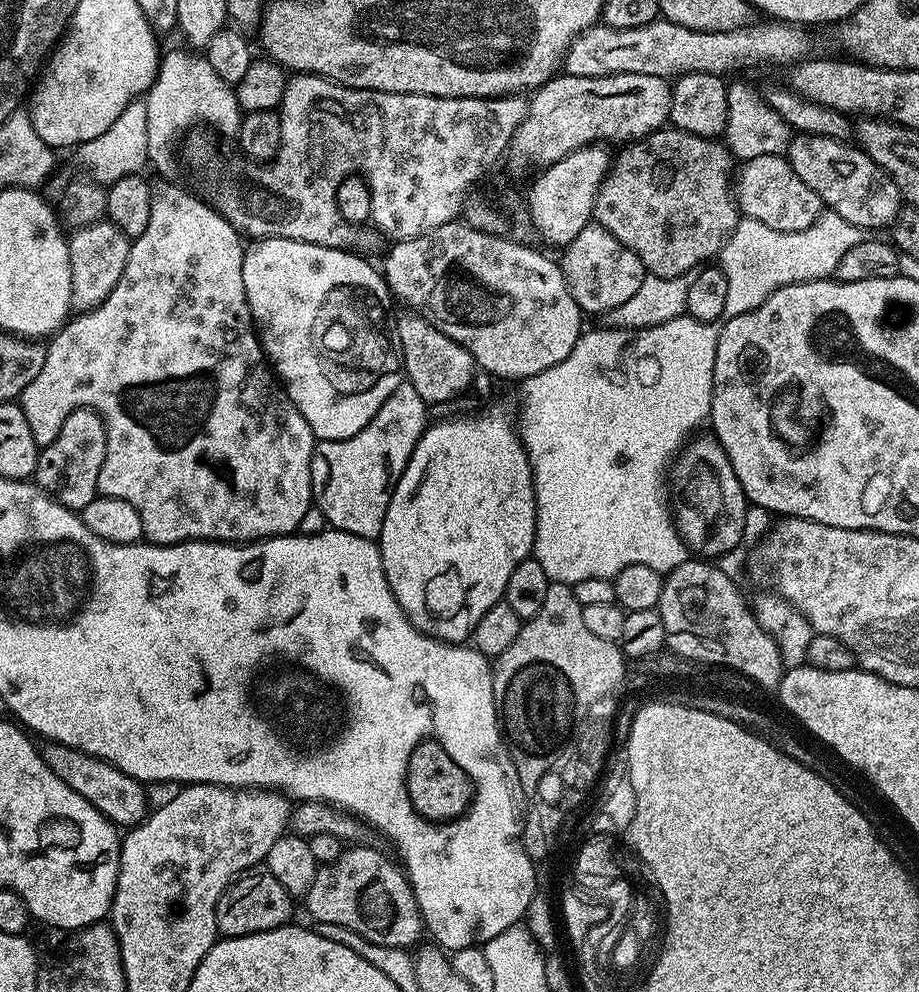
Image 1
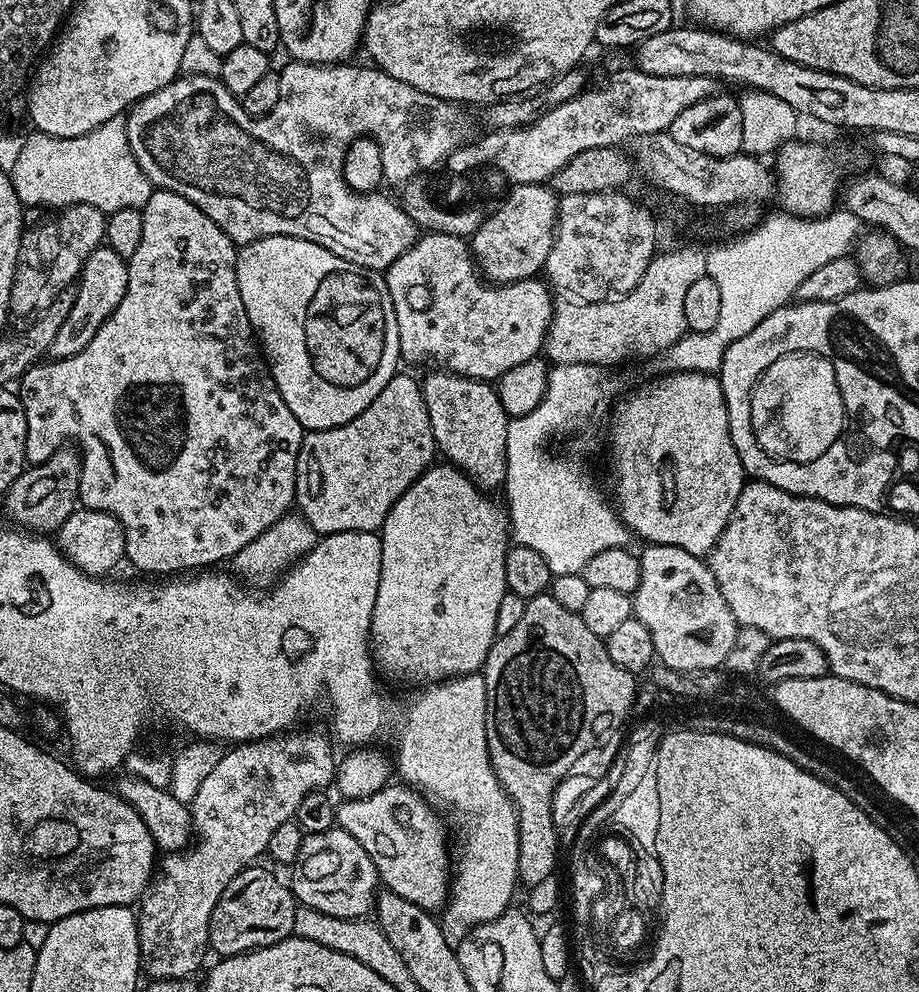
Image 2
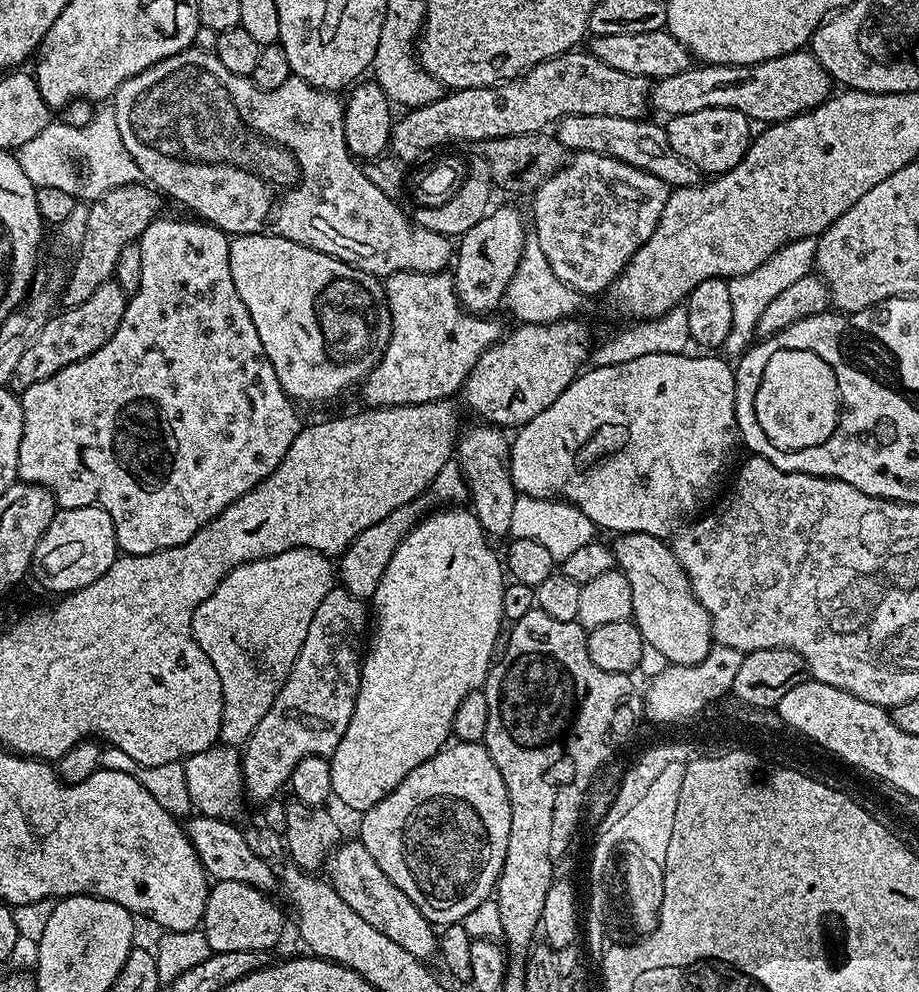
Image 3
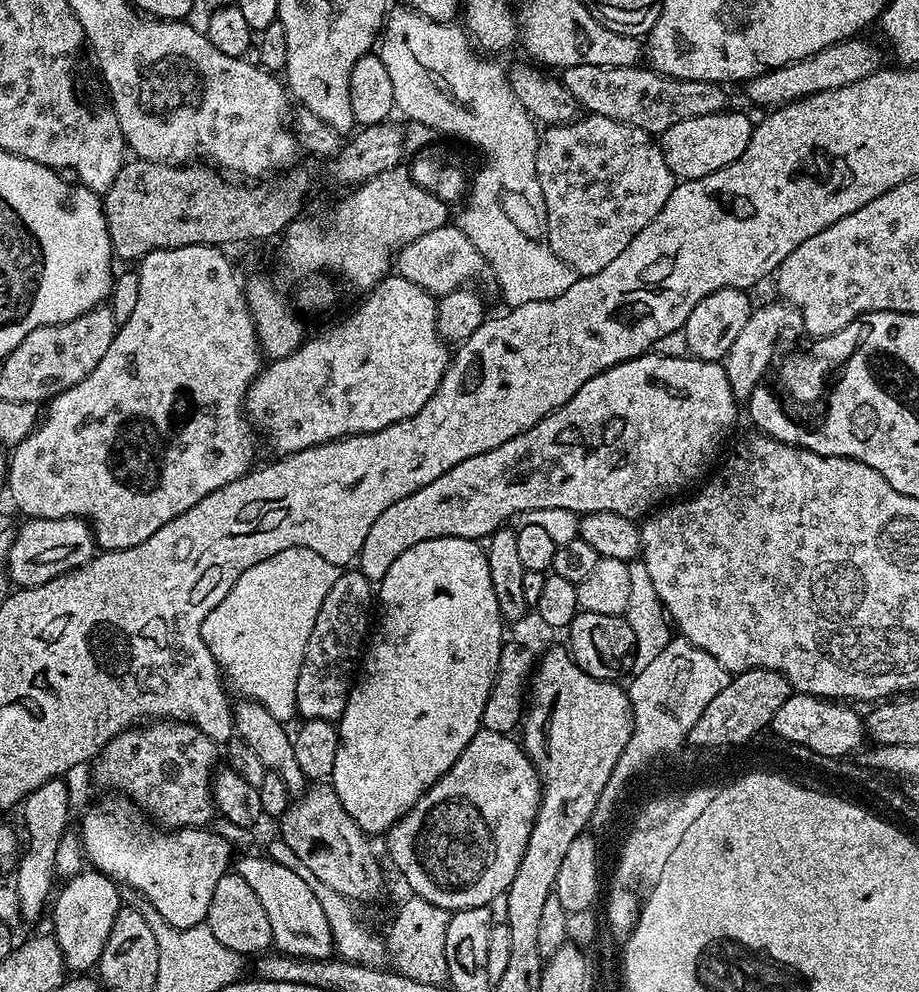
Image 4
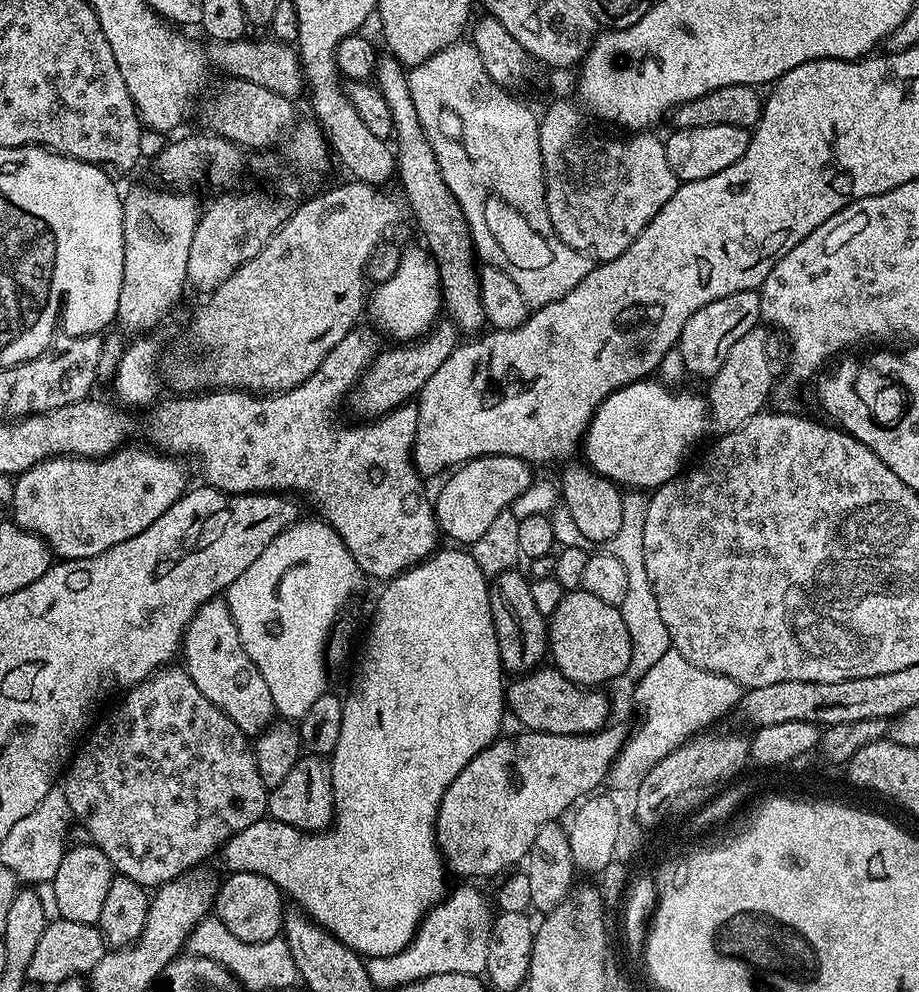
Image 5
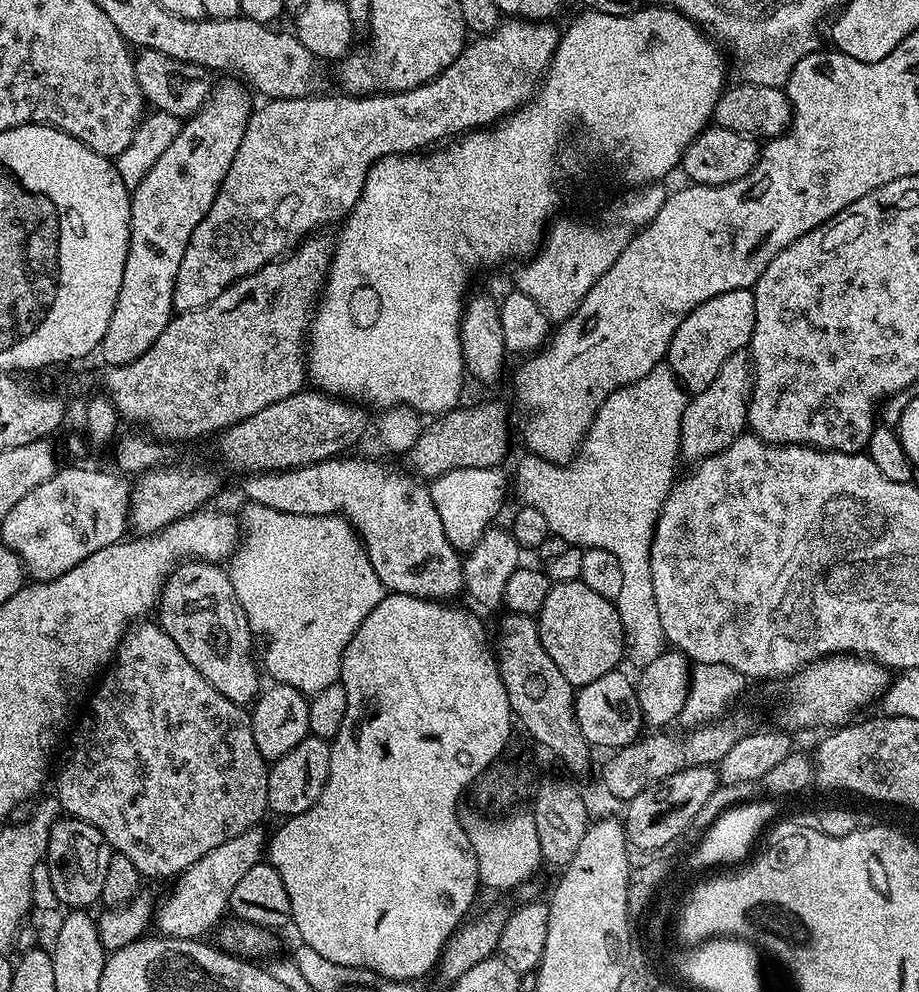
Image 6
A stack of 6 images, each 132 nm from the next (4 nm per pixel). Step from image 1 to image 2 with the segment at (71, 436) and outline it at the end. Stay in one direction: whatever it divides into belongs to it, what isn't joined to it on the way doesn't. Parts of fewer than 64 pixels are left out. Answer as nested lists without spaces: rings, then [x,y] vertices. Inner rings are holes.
[[[65,446],[59,448],[54,454],[50,454],[50,458],[46,458],[46,462],[25,467],[19,478],[8,487],[8,491],[3,493],[2,500],[4,500],[5,510],[8,511],[7,519],[13,525],[37,534],[55,533],[66,522],[66,518],[70,518],[70,514],[77,511],[80,504],[79,451],[75,447]]]

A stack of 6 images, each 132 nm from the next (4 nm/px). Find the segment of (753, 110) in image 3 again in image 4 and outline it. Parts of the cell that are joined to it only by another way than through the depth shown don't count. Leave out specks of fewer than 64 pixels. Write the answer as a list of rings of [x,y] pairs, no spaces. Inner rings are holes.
[[[864,38],[841,40],[834,46],[826,46],[826,50],[818,50],[818,54],[810,54],[810,58],[802,58],[793,64],[775,68],[761,76],[747,81],[748,96],[764,110],[782,108],[784,105],[813,96],[826,90],[838,90],[842,86],[850,86],[850,82],[858,82],[870,74],[879,72],[882,67],[880,48]]]

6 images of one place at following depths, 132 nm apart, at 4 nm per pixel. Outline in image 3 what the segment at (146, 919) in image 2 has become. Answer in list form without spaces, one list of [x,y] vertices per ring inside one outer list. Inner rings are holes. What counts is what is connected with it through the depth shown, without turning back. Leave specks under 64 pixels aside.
[[[334,586],[328,591],[326,598],[322,598],[310,622],[310,630],[306,630],[302,650],[296,655],[296,661],[288,671],[284,684],[278,690],[270,710],[266,710],[262,722],[258,722],[258,726],[243,745],[244,787],[251,799],[252,796],[260,800],[259,802],[277,799],[283,788],[285,791],[286,785],[292,779],[292,771],[298,766],[298,762],[302,762],[302,758],[331,757],[338,742],[342,742],[342,734],[346,734],[346,726],[350,726],[356,695],[360,689],[360,666],[366,655],[366,633],[369,628],[369,605],[347,588]]]

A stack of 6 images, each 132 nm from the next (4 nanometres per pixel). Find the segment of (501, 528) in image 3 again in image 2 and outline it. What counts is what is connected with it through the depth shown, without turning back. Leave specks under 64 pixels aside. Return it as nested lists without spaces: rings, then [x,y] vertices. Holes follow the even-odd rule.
[[[447,370],[432,371],[436,372],[423,377],[422,399],[439,455],[465,472],[476,487],[499,489],[506,478],[506,432],[510,419],[499,391],[487,380],[475,380]]]

